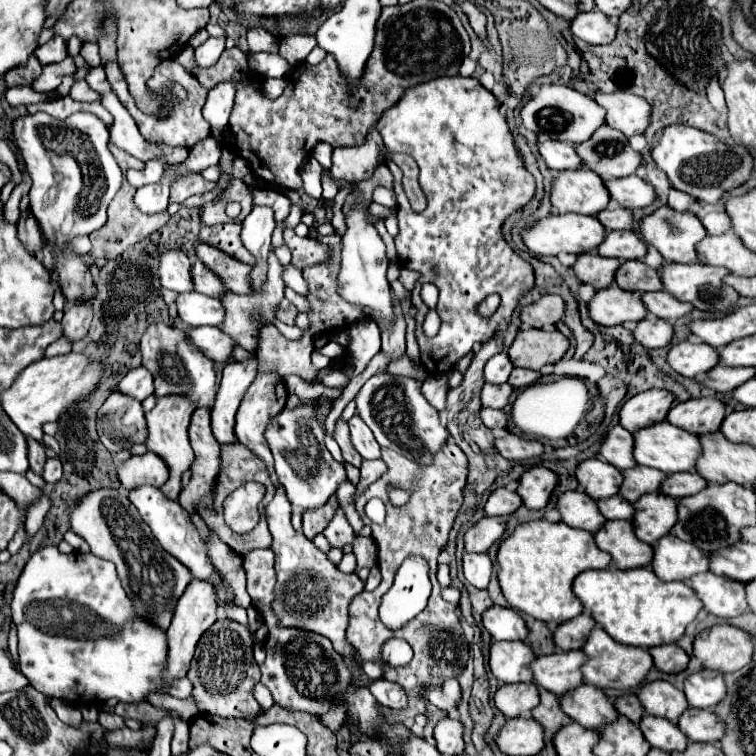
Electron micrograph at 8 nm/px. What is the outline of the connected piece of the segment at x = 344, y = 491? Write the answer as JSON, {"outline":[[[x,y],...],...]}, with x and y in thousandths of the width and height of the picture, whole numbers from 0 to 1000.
{"outline":[[[462,636],[451,639],[451,644],[446,647],[446,663],[448,663],[448,668],[451,668],[451,673],[454,673],[456,684],[459,684],[459,689],[467,694],[472,710],[478,710],[478,700],[480,700],[483,692],[480,692],[478,681],[475,681],[472,673],[470,673],[467,657],[470,657],[470,644],[467,644]]]}

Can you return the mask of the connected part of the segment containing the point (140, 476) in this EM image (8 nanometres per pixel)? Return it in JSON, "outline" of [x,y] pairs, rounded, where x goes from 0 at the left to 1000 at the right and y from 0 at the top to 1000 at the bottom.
{"outline":[[[194,597],[192,602],[179,602],[155,618],[157,636],[163,647],[173,649],[184,642],[205,642],[213,644],[224,634],[224,618],[218,618],[210,602]]]}

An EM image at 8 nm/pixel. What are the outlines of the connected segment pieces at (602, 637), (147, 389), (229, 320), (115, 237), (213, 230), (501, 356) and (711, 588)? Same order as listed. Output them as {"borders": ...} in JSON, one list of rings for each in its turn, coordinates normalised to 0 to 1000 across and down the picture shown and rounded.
{"borders":[[[[792,827],[782,835],[776,851],[771,853],[771,864],[779,869],[779,874],[769,882],[774,903],[790,906],[795,911],[803,911],[803,909],[806,911],[837,911],[853,898],[853,893],[864,882],[864,869],[856,864],[856,858],[816,851]]],[[[179,485],[160,501],[160,507],[155,509],[155,517],[181,530],[189,530],[197,522],[202,522],[202,496],[192,485]]],[[[358,327],[358,335],[354,339],[354,360],[351,380],[345,382],[345,390],[313,390],[313,388],[298,388],[295,390],[295,403],[298,403],[298,425],[292,430],[292,435],[306,443],[321,462],[327,464],[340,464],[343,459],[343,438],[348,430],[361,430],[364,425],[364,414],[366,414],[366,401],[372,401],[374,396],[374,385],[377,385],[377,374],[372,369],[372,358],[377,353],[369,348],[369,343],[364,340],[364,332]]],[[[168,239],[165,245],[157,247],[155,258],[149,261],[149,266],[144,269],[144,279],[142,279],[142,295],[139,300],[123,306],[123,311],[118,311],[120,316],[120,340],[126,343],[126,353],[136,353],[144,343],[152,343],[155,337],[160,337],[168,327],[179,324],[181,319],[197,313],[200,308],[205,308],[208,303],[213,303],[221,292],[224,292],[224,284],[221,282],[213,282],[213,284],[192,284],[192,282],[184,282],[181,274],[176,274],[176,258],[179,258],[179,247],[173,247]]],[[[298,295],[298,298],[282,298],[266,300],[266,311],[263,319],[271,319],[276,324],[290,327],[292,332],[303,335],[306,340],[335,351],[335,337],[329,337],[329,332],[324,332],[324,324],[319,321],[319,295]]],[[[668,464],[657,467],[642,483],[642,504],[644,507],[657,507],[657,509],[671,507],[673,496],[676,496],[676,488],[679,488],[679,483],[676,483],[671,467]]],[[[940,755],[925,758],[909,769],[922,790],[930,795],[933,806],[954,819],[978,816],[991,808],[985,792],[985,774],[964,763],[951,763]]]]}

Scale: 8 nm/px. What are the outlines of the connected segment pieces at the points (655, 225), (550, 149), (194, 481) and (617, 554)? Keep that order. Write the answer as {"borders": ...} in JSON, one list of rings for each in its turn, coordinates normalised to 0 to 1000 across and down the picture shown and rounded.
{"borders":[[[[874,274],[848,292],[851,316],[866,324],[880,345],[919,348],[919,324],[935,311],[930,295],[917,282],[898,282],[888,274]]],[[[714,176],[710,193],[716,208],[724,216],[724,221],[731,224],[731,226],[742,226],[742,224],[769,224],[771,221],[769,208],[763,205],[761,194],[753,192],[753,189],[734,187],[726,179]]],[[[274,538],[258,541],[250,562],[250,583],[258,597],[258,610],[253,615],[253,636],[237,652],[237,668],[250,679],[263,679],[266,671],[276,671],[282,665],[282,639],[287,636],[287,623],[292,623],[292,589],[282,581],[279,573],[279,552]]],[[[803,689],[787,705],[790,724],[811,737],[819,753],[856,750],[864,739],[864,724],[837,708],[837,689]]]]}

